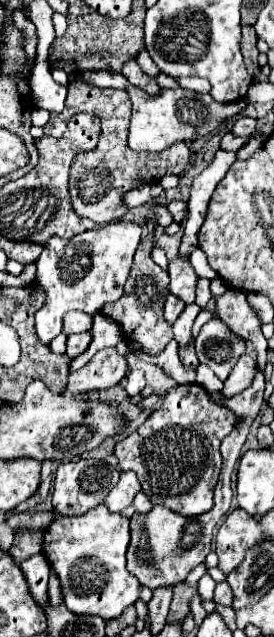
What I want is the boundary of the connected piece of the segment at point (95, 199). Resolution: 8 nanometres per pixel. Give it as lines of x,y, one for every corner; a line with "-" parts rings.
74,78
68,86
66,108
60,114
50,116
48,124
44,126
44,134
62,136
64,126
78,112
92,112
96,118
100,118
102,124
98,146
90,152
78,154
70,168
70,198
72,198
72,208
76,210
78,216
90,218
96,224
114,222
122,218
126,212
126,206
122,204
124,192
132,188
140,188
150,182
158,182
162,176
184,172
190,158
190,150
184,142
176,142
174,146
158,154
136,154
134,150
128,148
126,136
128,136
128,122
130,122
130,102
126,90
118,90
118,88
100,90
84,84
82,78

